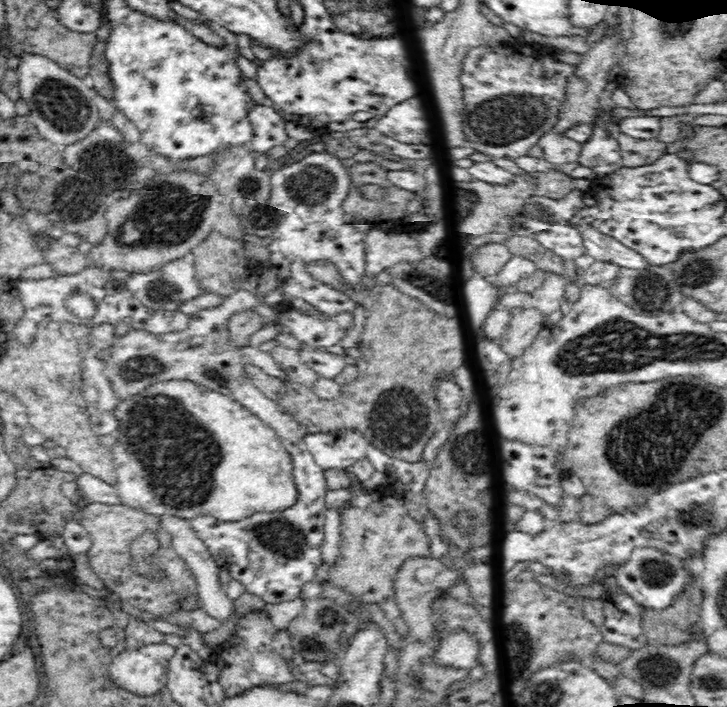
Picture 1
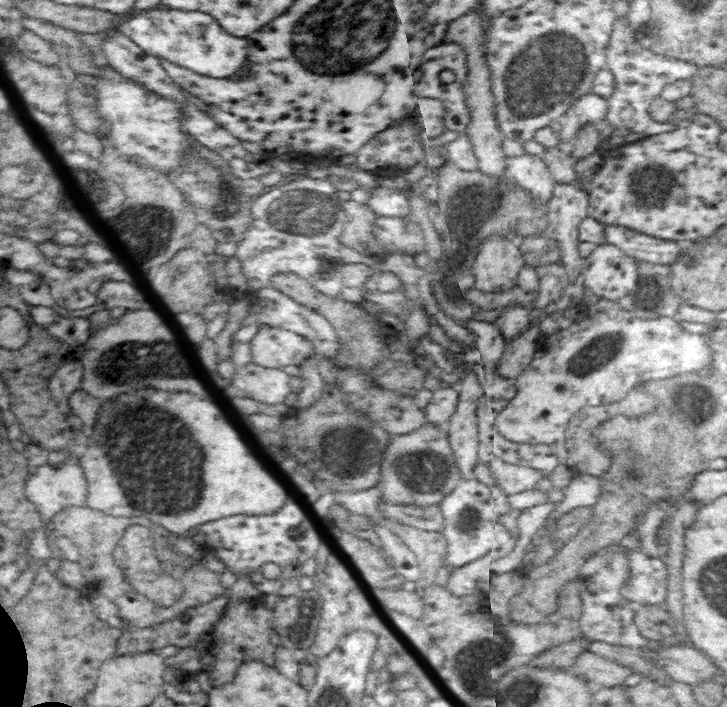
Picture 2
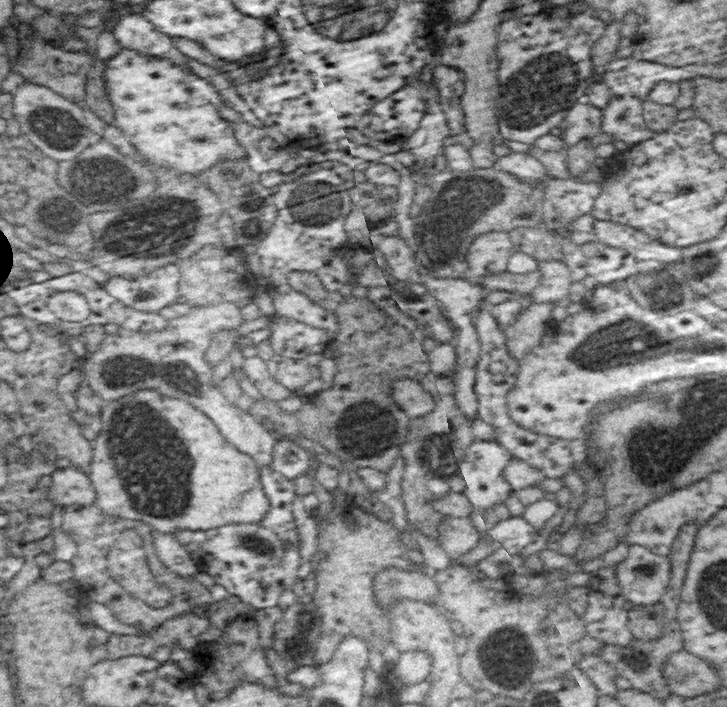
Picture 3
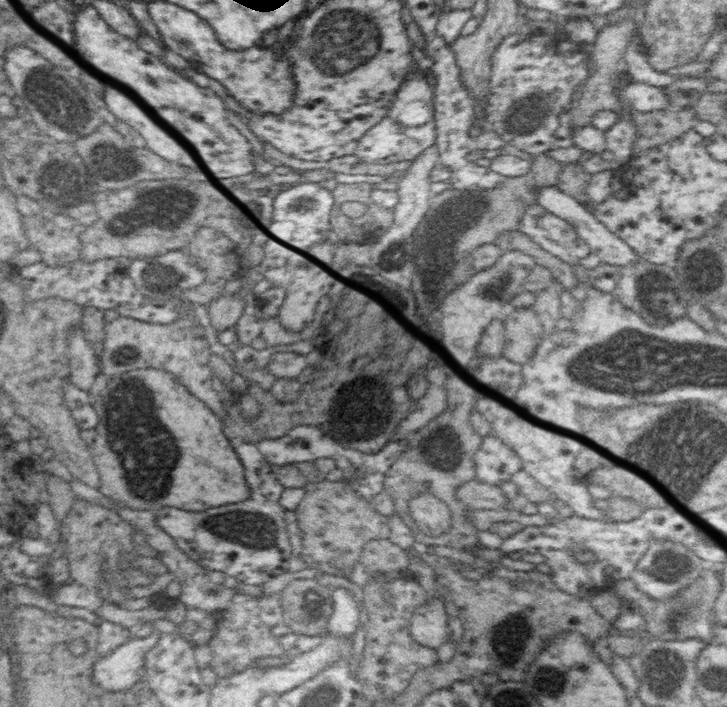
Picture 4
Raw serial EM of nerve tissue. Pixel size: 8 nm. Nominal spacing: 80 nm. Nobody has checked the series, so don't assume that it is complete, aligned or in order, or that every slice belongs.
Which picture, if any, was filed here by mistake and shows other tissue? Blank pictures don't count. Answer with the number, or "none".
none

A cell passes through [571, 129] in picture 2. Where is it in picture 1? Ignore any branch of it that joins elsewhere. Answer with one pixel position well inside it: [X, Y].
[560, 150]

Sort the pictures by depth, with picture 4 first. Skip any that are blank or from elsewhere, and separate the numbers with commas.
4, 1, 3, 2

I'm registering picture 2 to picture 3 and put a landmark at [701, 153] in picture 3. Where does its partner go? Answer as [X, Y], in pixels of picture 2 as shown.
[703, 149]

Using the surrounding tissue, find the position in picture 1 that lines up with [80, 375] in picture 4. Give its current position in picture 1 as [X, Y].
[93, 389]

